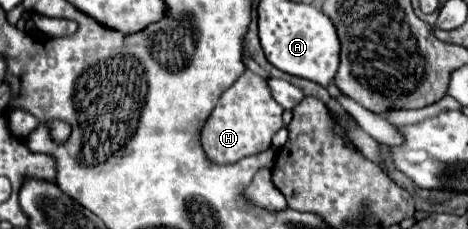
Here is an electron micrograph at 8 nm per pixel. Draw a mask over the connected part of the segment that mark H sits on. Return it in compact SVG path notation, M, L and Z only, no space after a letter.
M245 70L239 80L223 92L219 98L215 112L211 112L207 124L201 132L201 144L209 160L229 164L237 162L251 154L261 154L271 146L273 134L283 126L283 108L271 98L271 90L267 90L267 78Z

